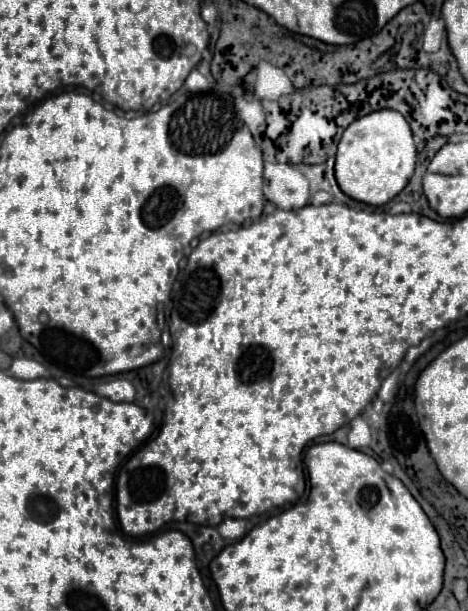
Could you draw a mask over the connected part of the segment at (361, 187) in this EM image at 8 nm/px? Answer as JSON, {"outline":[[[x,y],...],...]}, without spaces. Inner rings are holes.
{"outline":[[[391,109],[355,119],[343,133],[335,156],[335,179],[345,195],[367,205],[385,205],[403,191],[417,163],[417,149],[407,119]]]}

